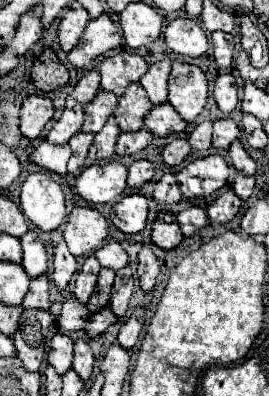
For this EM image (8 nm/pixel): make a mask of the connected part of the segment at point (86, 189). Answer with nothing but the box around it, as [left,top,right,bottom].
[77,161,127,203]

